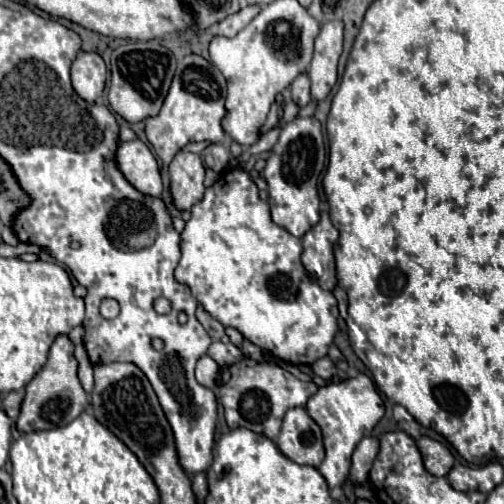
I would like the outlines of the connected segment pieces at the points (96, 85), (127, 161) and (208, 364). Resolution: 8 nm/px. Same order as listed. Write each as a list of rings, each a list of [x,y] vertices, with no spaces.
[[[79,51],[73,65],[71,65],[71,81],[79,97],[93,103],[97,97],[101,97],[105,89],[105,77],[107,69],[103,59],[97,53]]]
[[[135,139],[129,143],[121,143],[117,151],[117,163],[125,179],[137,191],[151,197],[159,197],[163,193],[163,181],[157,159],[143,141]]]
[[[203,355],[199,361],[197,361],[197,367],[195,367],[195,377],[201,385],[209,387],[209,389],[215,389],[217,387],[217,381],[219,381],[219,367],[217,363],[209,357],[209,355]]]

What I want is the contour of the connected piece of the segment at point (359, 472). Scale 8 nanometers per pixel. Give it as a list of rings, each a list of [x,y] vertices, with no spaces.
[[[365,437],[355,447],[353,465],[351,465],[351,473],[349,473],[349,479],[353,485],[363,485],[367,481],[367,473],[371,469],[373,457],[377,455],[377,449],[379,449],[379,441],[375,437]]]

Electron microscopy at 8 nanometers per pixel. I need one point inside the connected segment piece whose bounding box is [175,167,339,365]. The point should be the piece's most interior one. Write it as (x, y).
(246, 271)

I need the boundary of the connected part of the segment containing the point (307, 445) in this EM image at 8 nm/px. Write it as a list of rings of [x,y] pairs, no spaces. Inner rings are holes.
[[[295,407],[285,413],[275,445],[291,461],[299,465],[311,465],[315,469],[325,457],[319,425],[307,415],[303,407]]]

